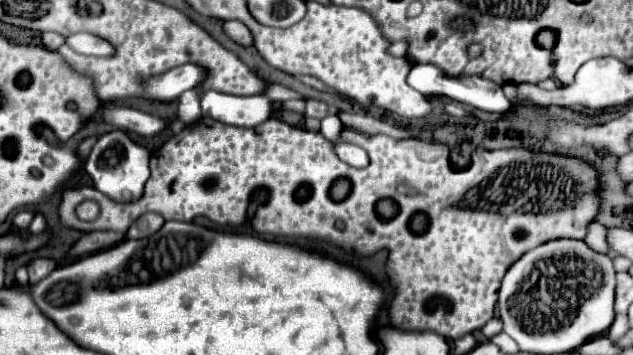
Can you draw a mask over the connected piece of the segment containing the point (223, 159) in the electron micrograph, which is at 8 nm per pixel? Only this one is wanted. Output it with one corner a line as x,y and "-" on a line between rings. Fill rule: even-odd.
202,117
200,121
184,127
178,135
174,135
172,139
168,139
158,153
152,155
152,175
146,183
146,189
144,189
144,195
134,201
134,203
116,203
112,199
108,199
106,195
102,195
100,191
96,191
94,187
78,187
78,189
68,189
62,197
62,203
60,203
60,219
64,225
72,227
72,229
78,229
82,233
88,233
88,231
106,231
106,229
112,229
112,231
120,231
120,233
126,233
126,229
144,213
148,211
154,211
154,213
160,213
166,221
174,219
174,221
192,221
194,217
198,215
204,215
208,217
212,223
220,225
220,227
230,227
230,229
240,229
240,225
246,221
246,213
248,213
248,207
252,203
252,197
256,191
264,189
268,193
266,201
260,203
256,207
256,213
252,217
252,229
256,233
260,233
262,237
310,237
310,239
326,239
326,241
334,241
340,249
344,251
352,251
356,255
362,255
362,257
370,257
374,255
376,251
380,249
388,249
388,277
392,281
392,289
394,289
394,297
388,305
388,313
390,313
390,319
392,319
392,325
402,329
402,331
434,331
434,333
440,333
444,335
446,339
460,339
468,333
474,333
478,329
484,327
486,321
492,319
494,315
494,305
498,301
498,289
500,289
500,281
504,277
504,273
508,271
508,267
518,259
522,257
526,251
546,243
546,241
552,241
552,239
558,239
558,237
570,237
570,239
584,239
586,233
588,233
588,225
596,219
596,215
600,213
600,205
602,205
602,199
600,199
600,179
598,179
598,169
584,161
584,159
578,159
578,157
568,157
568,155
556,155
556,153
536,153
536,151
528,151
524,147
512,147
512,149
498,149
498,151
486,151
486,149
476,149
472,151
472,161
466,169
452,169
452,163
450,163
450,153
448,149
444,149
444,145
440,143
426,143
422,139
394,139
394,137
388,137
388,135
364,135
360,131
354,131
354,129
344,129
342,133
344,137
348,137
350,143
362,147
366,153
368,153
368,167
364,169
356,169
356,167
350,167
346,165
344,161
340,161
332,149
332,145
322,137
322,133
316,133
316,131
306,131
306,129
298,129
298,127
292,127
280,119
268,119
266,123
254,127
254,129
238,129
238,127
232,127
232,125
220,125
218,121
210,119
210,117
-
336,179
348,179
350,181
350,193
346,199
342,201
332,201
330,199
330,187
-
86,199
92,199
100,205
100,217
96,221
78,221
76,217
76,207
78,203
86,201
-
382,199
390,199
394,203
394,211
392,213
380,213
378,211
378,203
-
542,201
550,201
550,207
552,207
552,201
558,201
558,209
538,209
538,205
542,205
-
336,221
342,221
344,223
344,229
338,229
336,227

